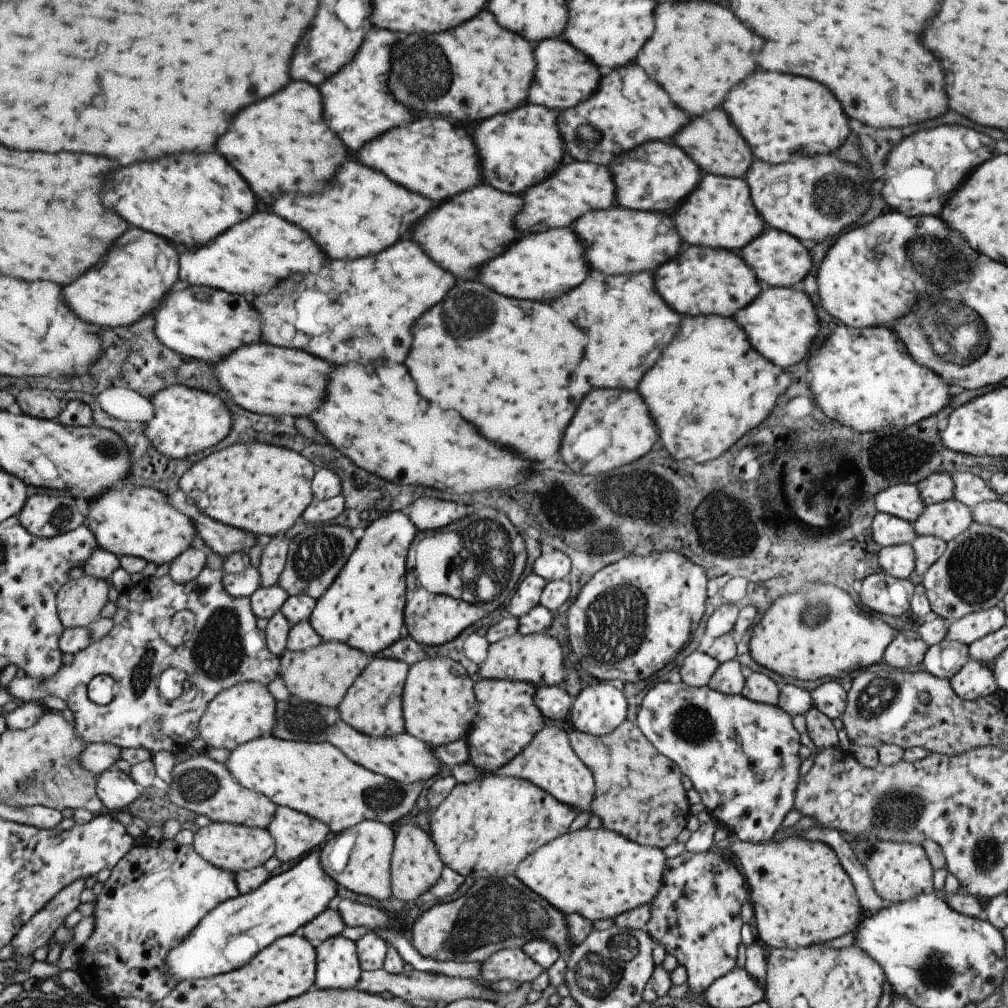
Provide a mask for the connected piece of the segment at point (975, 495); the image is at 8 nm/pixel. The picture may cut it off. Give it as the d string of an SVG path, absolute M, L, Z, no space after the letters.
M952 473L954 499L966 507L999 499L998 494L980 477L971 473Z

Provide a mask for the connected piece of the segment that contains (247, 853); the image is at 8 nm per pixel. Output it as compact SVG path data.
M210 822L200 827L193 837L195 852L211 866L230 873L238 873L261 866L274 855L274 840L267 829Z

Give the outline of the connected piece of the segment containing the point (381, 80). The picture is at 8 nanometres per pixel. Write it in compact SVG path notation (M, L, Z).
M372 28L363 37L362 45L351 62L319 86L319 92L323 94L323 118L351 150L359 150L371 138L378 137L393 126L407 126L415 120L415 114L389 92L388 82L392 79L389 48L395 42L399 42L395 31Z

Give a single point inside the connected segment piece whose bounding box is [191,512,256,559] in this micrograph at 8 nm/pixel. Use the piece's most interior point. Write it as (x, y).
(224, 540)

